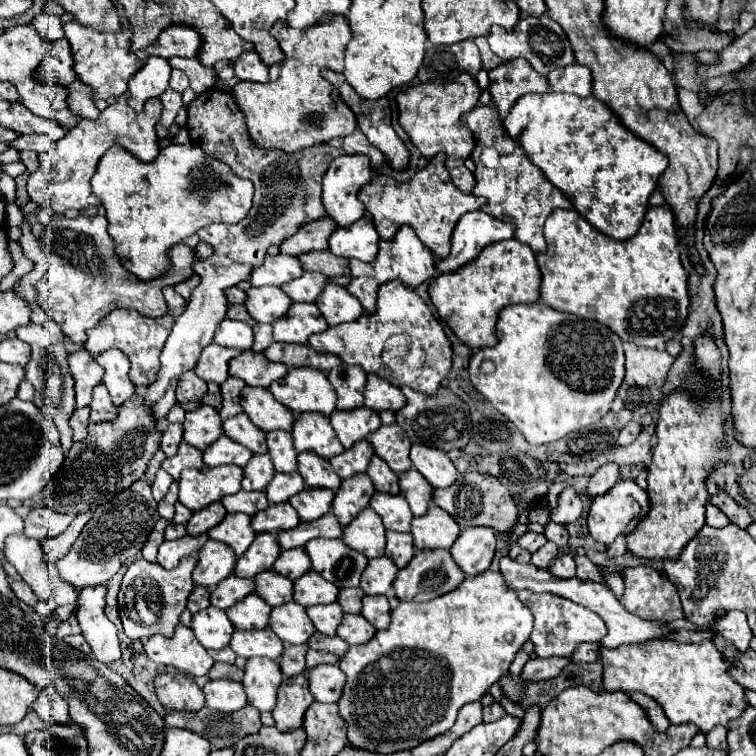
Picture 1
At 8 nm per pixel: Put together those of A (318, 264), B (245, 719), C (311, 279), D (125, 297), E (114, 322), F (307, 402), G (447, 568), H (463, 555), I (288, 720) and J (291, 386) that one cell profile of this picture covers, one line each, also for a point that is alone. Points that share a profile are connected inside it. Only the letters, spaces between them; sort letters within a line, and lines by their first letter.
A
B
C
D
E
F J
G
H
I

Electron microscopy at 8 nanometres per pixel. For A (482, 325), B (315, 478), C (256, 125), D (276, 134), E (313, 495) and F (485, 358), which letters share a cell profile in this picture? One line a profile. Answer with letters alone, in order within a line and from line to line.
A
B
C D
E
F

